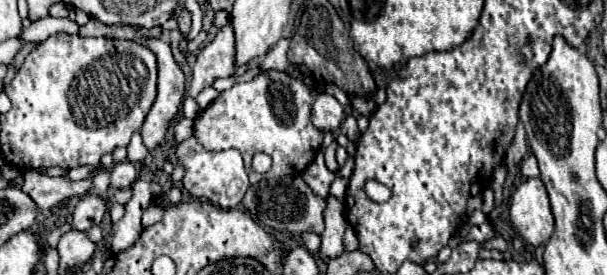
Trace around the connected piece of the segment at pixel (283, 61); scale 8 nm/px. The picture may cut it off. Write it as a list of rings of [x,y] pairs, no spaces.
[[[281,39],[281,41],[267,53],[267,57],[263,59],[261,67],[267,69],[267,71],[269,71],[269,69],[277,69],[277,71],[289,73],[291,77],[299,79],[299,71],[293,69],[291,63],[289,63],[289,59],[287,59],[287,49],[289,49],[289,39]]]

